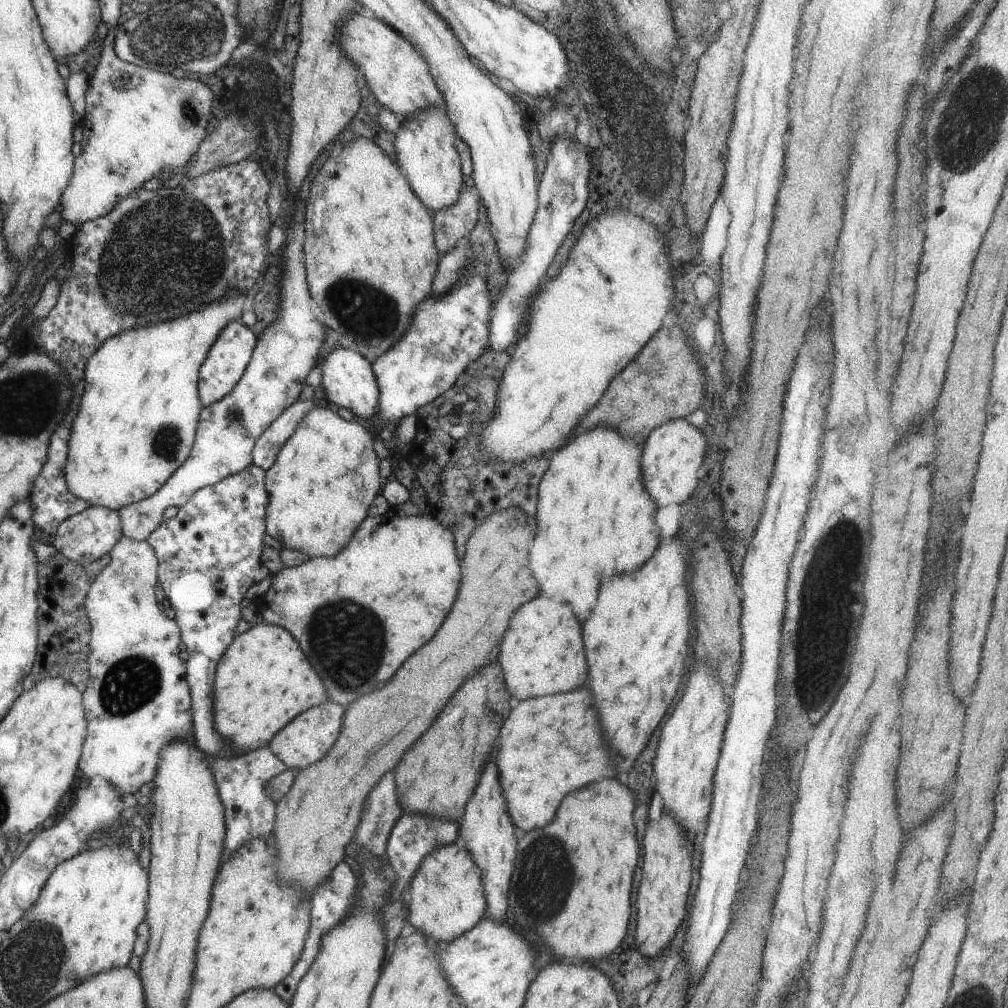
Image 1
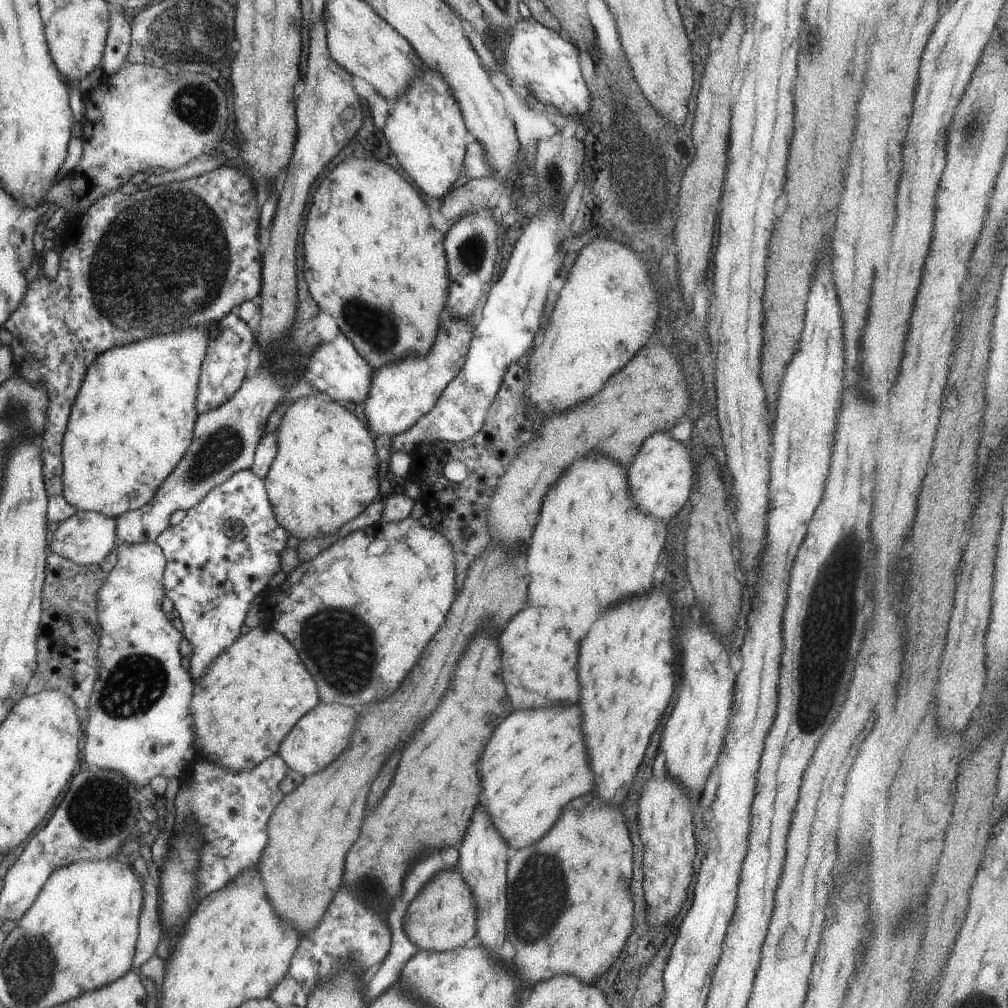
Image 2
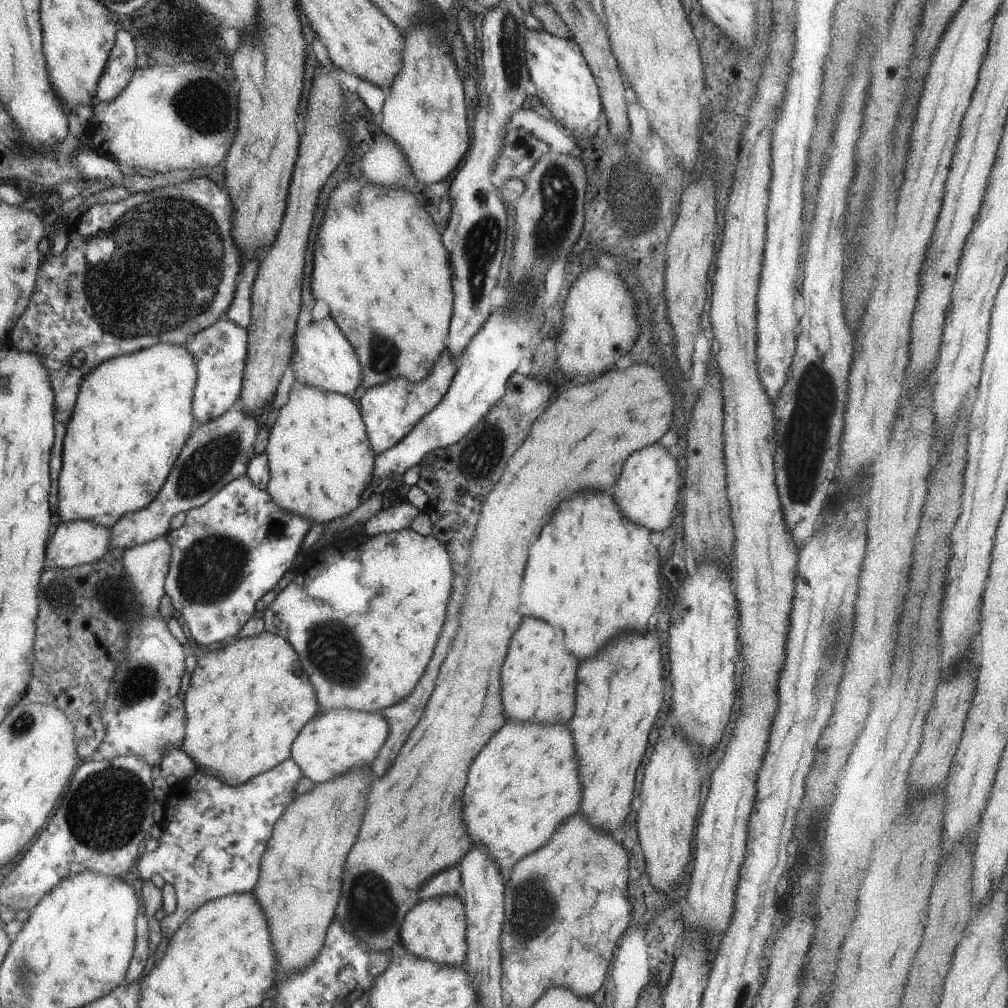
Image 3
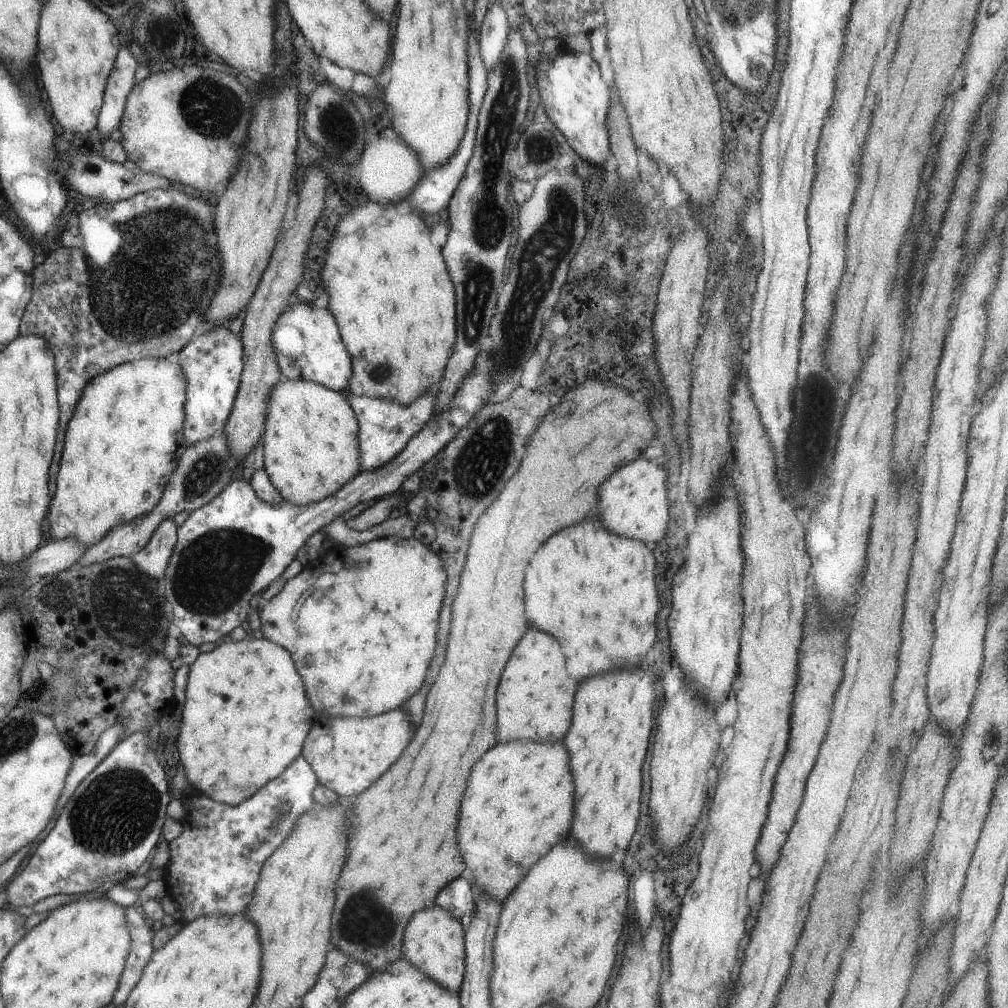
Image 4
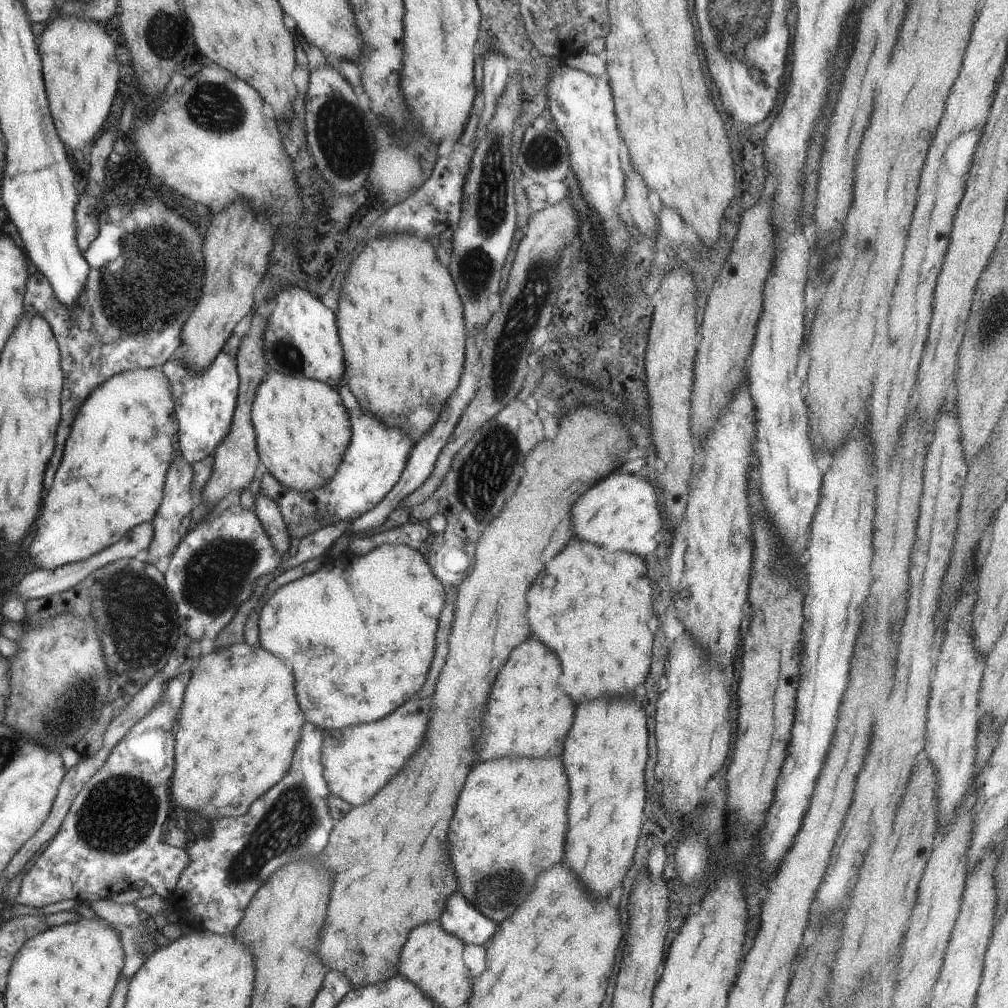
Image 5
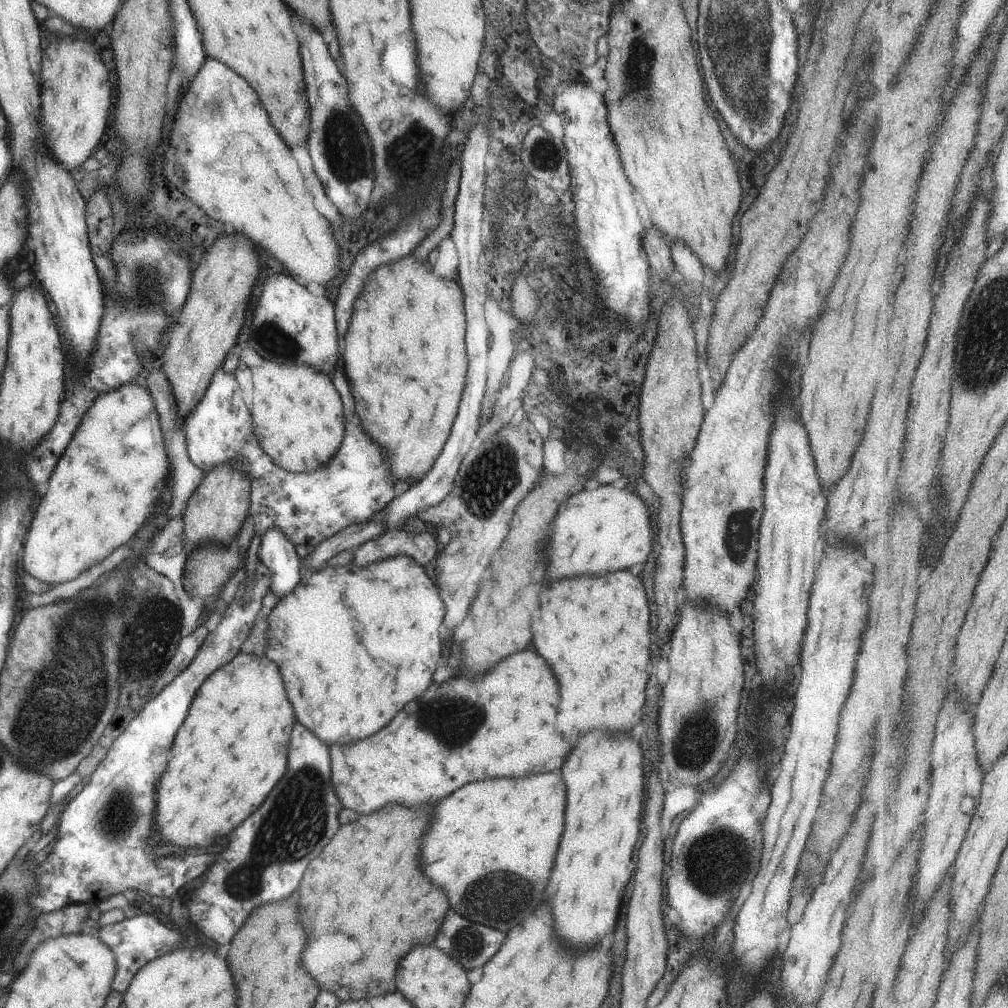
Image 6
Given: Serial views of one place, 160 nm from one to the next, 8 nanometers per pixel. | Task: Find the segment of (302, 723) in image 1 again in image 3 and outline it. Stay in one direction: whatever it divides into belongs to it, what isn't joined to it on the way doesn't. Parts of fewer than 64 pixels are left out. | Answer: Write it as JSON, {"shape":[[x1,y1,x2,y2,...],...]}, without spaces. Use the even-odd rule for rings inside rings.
{"shape":[[355,709,318,710,297,733,289,749,289,757,300,768,301,774,311,778,314,784,332,779,357,764,371,762,383,744,387,734,387,722,375,713]]}

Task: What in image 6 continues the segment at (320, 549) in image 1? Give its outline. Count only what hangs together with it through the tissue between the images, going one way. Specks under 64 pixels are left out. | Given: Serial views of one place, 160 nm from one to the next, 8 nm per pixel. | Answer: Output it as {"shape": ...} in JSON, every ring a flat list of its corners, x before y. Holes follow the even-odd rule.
{"shape":[[263,360,261,366,255,366,250,371,250,422,263,452,277,466,290,473,308,473,321,468,337,452,344,435,343,405,340,394,337,394,337,390,331,384,331,378,307,365,285,365,267,360]]}

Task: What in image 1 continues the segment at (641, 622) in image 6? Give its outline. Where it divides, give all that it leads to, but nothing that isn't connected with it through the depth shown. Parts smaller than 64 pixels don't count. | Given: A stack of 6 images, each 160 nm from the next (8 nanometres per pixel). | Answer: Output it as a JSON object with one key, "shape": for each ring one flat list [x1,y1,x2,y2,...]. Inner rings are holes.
{"shape":[[596,426,576,436,559,448,549,460,536,492,537,532,529,548,527,568,539,584,539,594,555,602,569,602,577,620,585,620,595,606,599,578,627,572,641,566,659,542,659,528,655,524,653,500,649,498,640,477,642,446,629,438,621,438,613,429]]}

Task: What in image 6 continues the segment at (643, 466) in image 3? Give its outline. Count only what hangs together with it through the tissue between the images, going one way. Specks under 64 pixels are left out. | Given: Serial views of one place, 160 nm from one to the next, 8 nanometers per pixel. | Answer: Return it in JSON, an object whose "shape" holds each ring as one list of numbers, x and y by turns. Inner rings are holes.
{"shape":[[611,484,599,486,595,490,581,490,565,500,559,506,553,522,553,534,547,544,549,572,553,578,561,576,581,576,581,574,605,574,621,568,629,568,633,564,645,562,653,543,653,533,649,527,649,510,646,504,634,492,627,492,625,487,613,488]]}

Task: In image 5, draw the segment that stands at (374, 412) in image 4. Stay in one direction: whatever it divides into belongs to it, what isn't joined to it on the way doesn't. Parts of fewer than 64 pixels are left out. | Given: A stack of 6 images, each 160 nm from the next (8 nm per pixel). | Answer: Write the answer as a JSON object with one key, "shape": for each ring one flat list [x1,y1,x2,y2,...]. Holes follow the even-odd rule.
{"shape":[[344,381,337,390,349,417,351,436,335,474,323,486,306,493,287,489,267,472,260,480,259,493,263,493,278,504,288,534,293,538,300,539,335,521,351,522,371,510,397,482,405,466,408,452,414,445,414,440,403,429,388,427,377,418,369,416,367,411,361,410]]}

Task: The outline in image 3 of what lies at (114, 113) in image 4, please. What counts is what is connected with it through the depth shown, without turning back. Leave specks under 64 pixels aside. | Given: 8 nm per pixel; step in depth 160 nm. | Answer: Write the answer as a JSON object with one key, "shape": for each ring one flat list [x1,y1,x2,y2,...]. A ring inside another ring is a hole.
{"shape":[[119,29,115,33,105,68,96,82,92,102,108,101,118,92,122,92,124,84,137,67,135,59,134,40,124,29]]}

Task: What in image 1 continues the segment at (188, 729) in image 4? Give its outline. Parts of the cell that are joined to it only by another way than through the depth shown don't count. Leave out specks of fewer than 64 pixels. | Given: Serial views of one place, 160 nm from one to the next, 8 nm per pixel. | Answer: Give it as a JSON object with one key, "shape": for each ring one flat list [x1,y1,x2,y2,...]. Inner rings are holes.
{"shape":[[263,622,251,624,248,630,233,637,218,658,212,690,214,731,224,740,224,749,235,755,267,746,269,739,294,716,328,700,321,680,289,631]]}

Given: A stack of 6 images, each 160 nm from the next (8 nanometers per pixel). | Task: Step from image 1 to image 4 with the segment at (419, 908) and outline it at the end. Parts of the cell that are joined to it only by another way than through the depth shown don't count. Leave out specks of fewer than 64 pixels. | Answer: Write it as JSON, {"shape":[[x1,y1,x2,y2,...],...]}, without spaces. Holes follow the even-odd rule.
{"shape":[[440,906,419,910,405,926,402,957,439,986,457,992,464,971,464,932,461,926,459,919,454,919]]}

